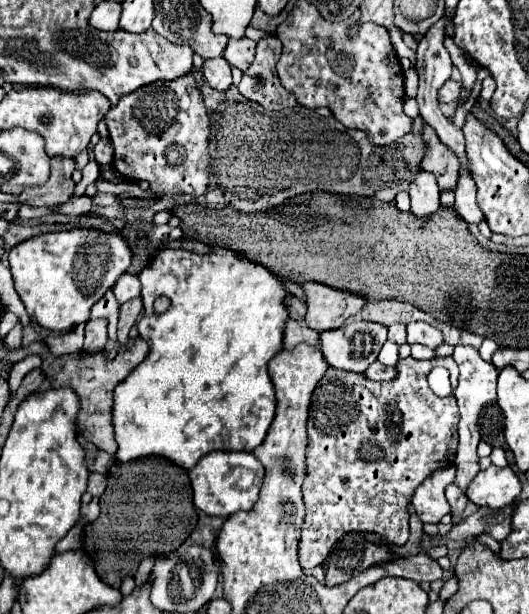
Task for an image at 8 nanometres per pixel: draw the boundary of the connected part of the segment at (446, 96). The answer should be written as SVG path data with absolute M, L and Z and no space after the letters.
M448 79L446 85L442 85L442 89L440 89L440 93L438 93L438 101L440 101L440 103L452 103L452 101L456 101L456 99L460 97L460 91L462 91L460 83Z

